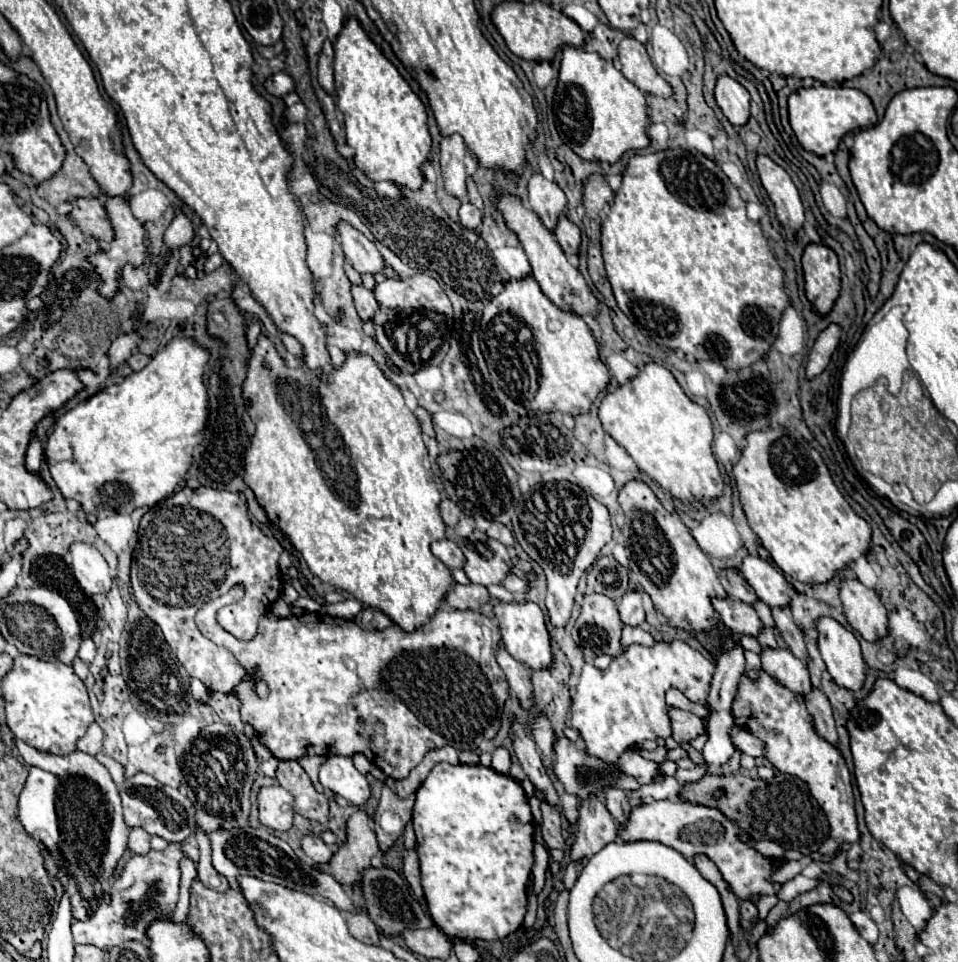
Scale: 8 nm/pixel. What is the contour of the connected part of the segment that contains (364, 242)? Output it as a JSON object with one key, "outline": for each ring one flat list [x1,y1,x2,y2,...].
{"outline":[[347,221,337,223,337,233,341,237,341,247,345,257,353,263,353,267,363,275,363,273,373,273,379,275,383,269,383,257,377,251,375,243,369,241,361,231,353,229]]}

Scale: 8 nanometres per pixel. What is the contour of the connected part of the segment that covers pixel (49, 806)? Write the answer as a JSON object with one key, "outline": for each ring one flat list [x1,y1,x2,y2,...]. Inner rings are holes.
{"outline":[[31,767,27,785,19,795,19,819,29,835,57,853,59,825,55,815,55,791,57,777,39,767]]}

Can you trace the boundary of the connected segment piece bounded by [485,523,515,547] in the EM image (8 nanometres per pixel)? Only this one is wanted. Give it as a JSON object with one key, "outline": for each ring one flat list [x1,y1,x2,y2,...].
{"outline":[[493,523,485,533,487,533,489,537,493,537,493,539,501,541,505,547,513,547,513,543,515,543,513,533,511,533,505,525,501,525,501,523]]}

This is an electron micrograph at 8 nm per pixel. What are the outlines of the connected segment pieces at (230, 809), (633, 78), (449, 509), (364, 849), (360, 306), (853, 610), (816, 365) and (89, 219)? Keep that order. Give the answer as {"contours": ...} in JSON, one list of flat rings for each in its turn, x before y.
{"contours":[[[217,721,207,725,197,739,193,739,183,755,181,755,181,793,187,793,187,797,197,807,197,823,201,831,195,835,199,843,199,863,197,863,197,877,199,881,217,891,229,889,229,881,217,873,211,865,211,845,207,839,207,831,219,829,219,827,245,827,249,825,249,795,251,787,259,775,261,759,255,755,253,743,245,733,233,731,229,725]],[[625,37,619,43,619,61,621,61,623,75,631,83,635,83,643,93,653,93,653,95,659,95,659,97,671,95,671,87,655,71,643,43,639,43,637,39]],[[443,499,443,501,439,503,439,513,441,513,443,523,449,525,449,527,455,527,455,523,459,521,459,509,457,509,457,505,455,505,453,501,449,501,449,499]],[[363,809,349,817,347,827,351,827,351,833,331,859,331,875,343,885,357,885,359,873,379,853,379,845,371,829,371,817]],[[351,285,351,295,353,295,353,303,355,303,359,317,373,319,373,313,377,311,377,301,375,301,373,293,369,289,365,289,363,285]],[[843,579,839,585,839,597,847,621,867,641,887,635,887,611,875,591,867,589,859,579]],[[829,325,815,341,811,353,809,353,809,361,807,361,807,379,815,379,817,375,821,375,825,371,825,367,829,365,829,359,833,355,833,351,837,349,839,343,839,335,841,329,839,325]],[[97,197,73,199,73,211,69,217,85,235,97,239,99,243,109,243,113,239,113,227,107,219,103,203]]]}

